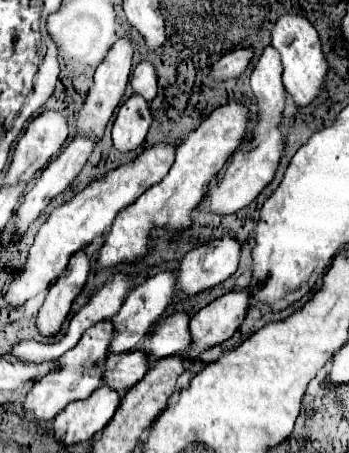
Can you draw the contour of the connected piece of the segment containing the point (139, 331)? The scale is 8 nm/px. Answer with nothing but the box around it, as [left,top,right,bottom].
[108,272,176,356]

